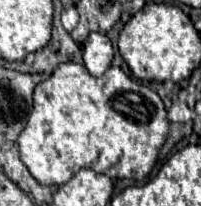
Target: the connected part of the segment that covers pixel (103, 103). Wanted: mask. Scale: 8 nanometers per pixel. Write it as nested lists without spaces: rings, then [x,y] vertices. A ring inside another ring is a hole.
[[[59,63],[49,79],[41,81],[33,93],[33,113],[17,143],[21,161],[29,173],[43,185],[63,185],[79,169],[89,167],[115,179],[145,179],[155,167],[161,145],[169,133],[169,119],[161,97],[143,85],[139,79],[129,77],[121,67],[109,67],[101,77],[93,77],[85,65]]]

